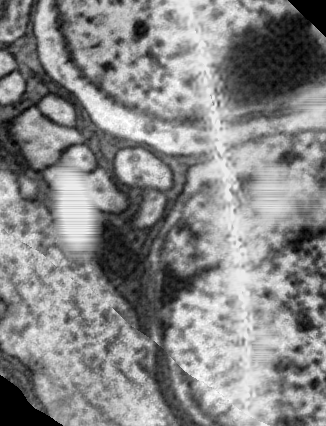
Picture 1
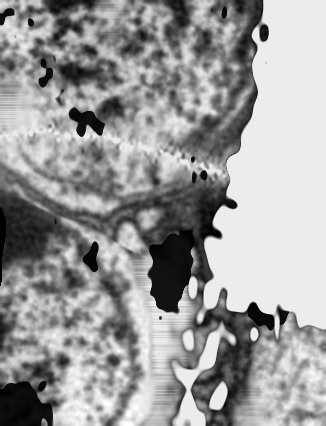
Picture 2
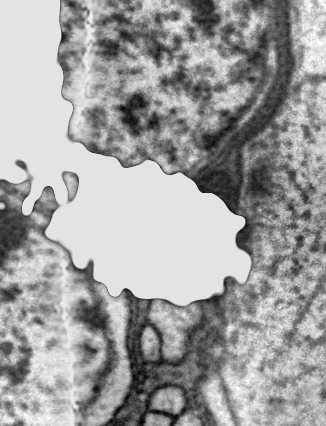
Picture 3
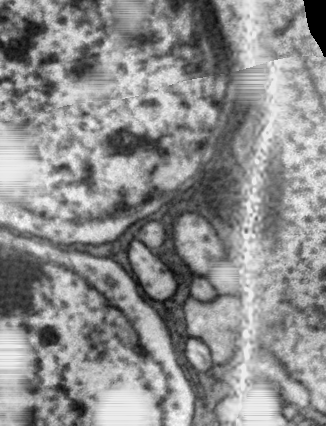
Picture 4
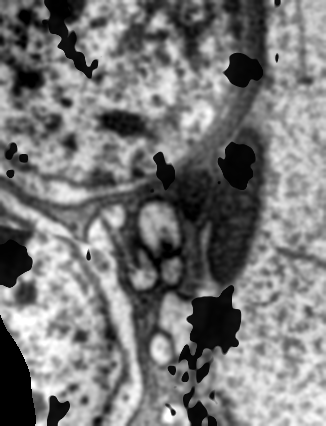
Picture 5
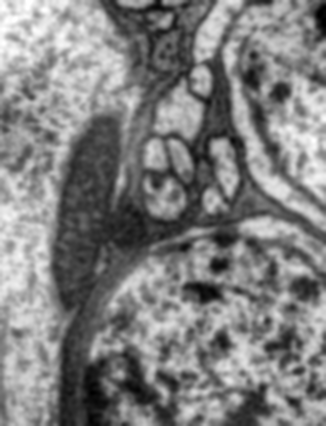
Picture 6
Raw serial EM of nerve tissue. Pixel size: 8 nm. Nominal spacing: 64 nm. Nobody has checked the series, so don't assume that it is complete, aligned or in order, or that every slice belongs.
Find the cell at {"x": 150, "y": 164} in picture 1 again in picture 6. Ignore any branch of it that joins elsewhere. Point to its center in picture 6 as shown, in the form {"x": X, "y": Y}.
{"x": 222, "y": 151}

